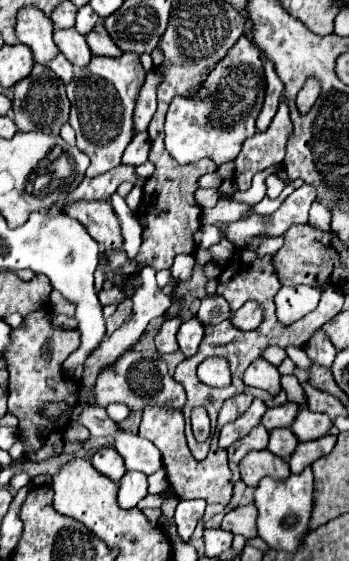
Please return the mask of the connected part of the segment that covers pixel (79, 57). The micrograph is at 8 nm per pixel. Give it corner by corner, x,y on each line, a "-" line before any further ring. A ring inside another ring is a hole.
67,28
67,30
55,30
53,40
57,44
57,48
61,50
61,54
65,54
65,58
73,64
73,66
81,66
85,68
91,62
91,52
89,46
85,42
85,36
81,36
75,28

